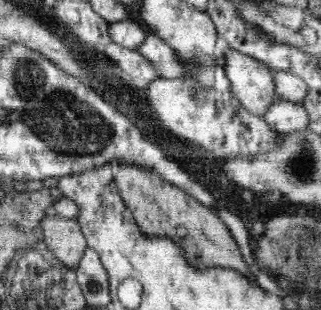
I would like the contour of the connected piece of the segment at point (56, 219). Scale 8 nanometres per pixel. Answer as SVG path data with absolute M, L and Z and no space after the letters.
M56 214L43 217L40 224L43 246L52 251L63 265L75 272L83 251L88 248L79 222Z

